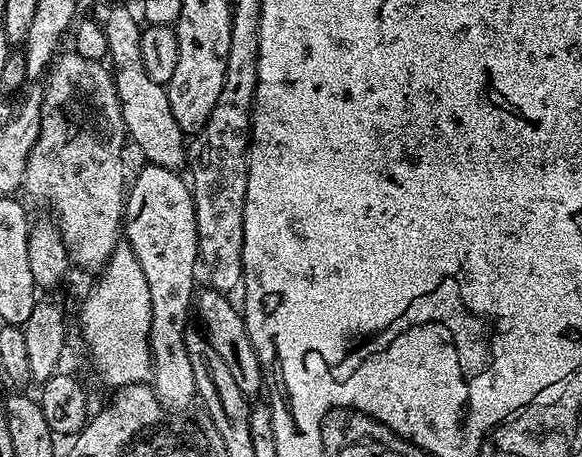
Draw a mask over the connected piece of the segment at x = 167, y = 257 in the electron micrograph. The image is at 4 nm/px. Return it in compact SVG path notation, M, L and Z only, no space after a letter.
M147 163L142 166L144 169L135 177L135 182L130 182L129 188L125 193L125 220L121 225L122 232L125 234L125 243L137 255L137 263L141 263L141 271L145 275L145 283L149 283L149 303L151 304L151 376L153 388L157 399L168 411L179 411L175 409L187 409L191 404L196 404L197 394L195 392L195 380L193 379L193 367L189 364L189 355L185 352L185 331L189 328L188 317L193 311L193 298L197 292L195 285L195 269L197 273L197 262L199 260L199 232L197 231L197 215L195 214L195 204L191 194L190 184L186 180L179 178L180 174L173 169L157 167Z

